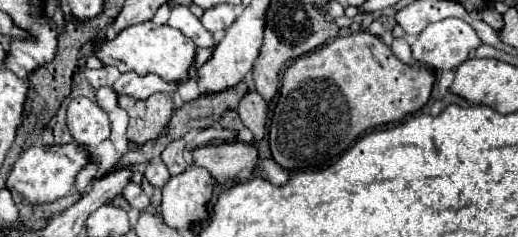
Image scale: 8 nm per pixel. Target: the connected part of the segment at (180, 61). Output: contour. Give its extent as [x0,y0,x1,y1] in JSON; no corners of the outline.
[94,22,196,80]

